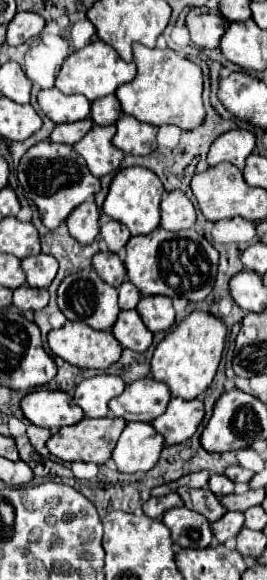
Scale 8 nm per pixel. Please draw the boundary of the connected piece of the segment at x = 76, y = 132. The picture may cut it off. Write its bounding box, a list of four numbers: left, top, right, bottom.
[50,119,92,145]

